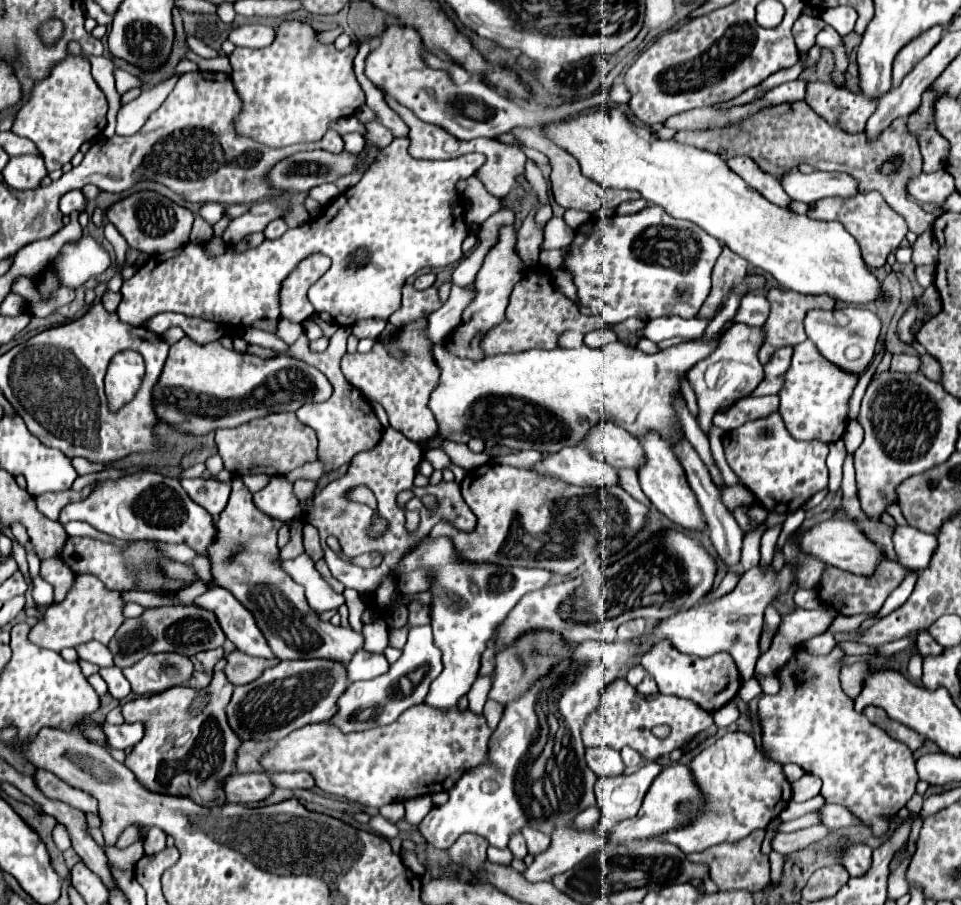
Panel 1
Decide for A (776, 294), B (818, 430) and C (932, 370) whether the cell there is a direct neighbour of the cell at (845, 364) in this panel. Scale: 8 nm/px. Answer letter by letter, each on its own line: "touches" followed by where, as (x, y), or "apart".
A: touches (806, 314)
B: touches (828, 360)
C: apart

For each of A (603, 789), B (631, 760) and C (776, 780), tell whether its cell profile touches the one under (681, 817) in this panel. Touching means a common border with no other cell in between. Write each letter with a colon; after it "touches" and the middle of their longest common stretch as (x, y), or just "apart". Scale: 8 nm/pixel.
A: touches (642, 800)
B: apart
C: touches (696, 787)

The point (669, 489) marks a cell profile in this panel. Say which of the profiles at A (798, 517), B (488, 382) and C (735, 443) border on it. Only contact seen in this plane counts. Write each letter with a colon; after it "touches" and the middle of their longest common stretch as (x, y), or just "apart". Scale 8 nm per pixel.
A: apart
B: touches (660, 436)
C: apart

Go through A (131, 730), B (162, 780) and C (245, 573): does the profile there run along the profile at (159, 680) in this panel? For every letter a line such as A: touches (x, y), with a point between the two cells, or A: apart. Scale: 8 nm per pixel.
A: apart
B: touches (161, 691)
C: apart

